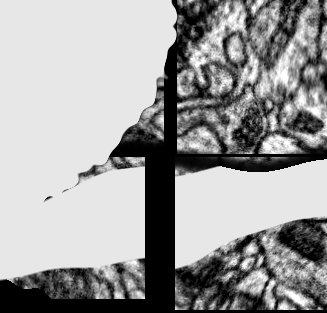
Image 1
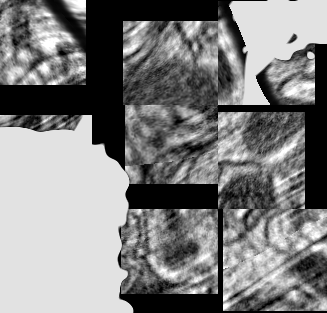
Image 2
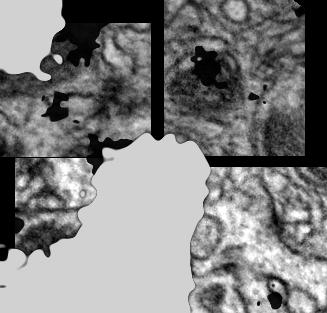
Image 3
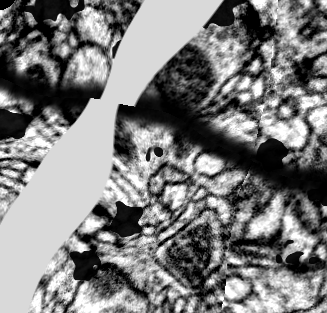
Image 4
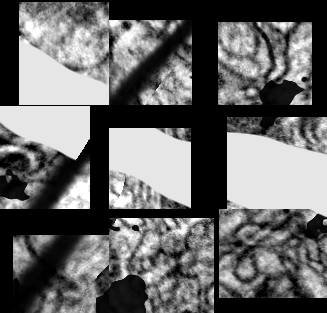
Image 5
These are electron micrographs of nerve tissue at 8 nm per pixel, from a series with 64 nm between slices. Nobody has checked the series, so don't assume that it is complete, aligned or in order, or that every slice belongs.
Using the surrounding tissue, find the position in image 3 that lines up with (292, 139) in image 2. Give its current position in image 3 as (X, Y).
(249, 150)

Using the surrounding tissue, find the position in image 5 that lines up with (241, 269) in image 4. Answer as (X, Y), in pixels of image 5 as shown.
(312, 141)

